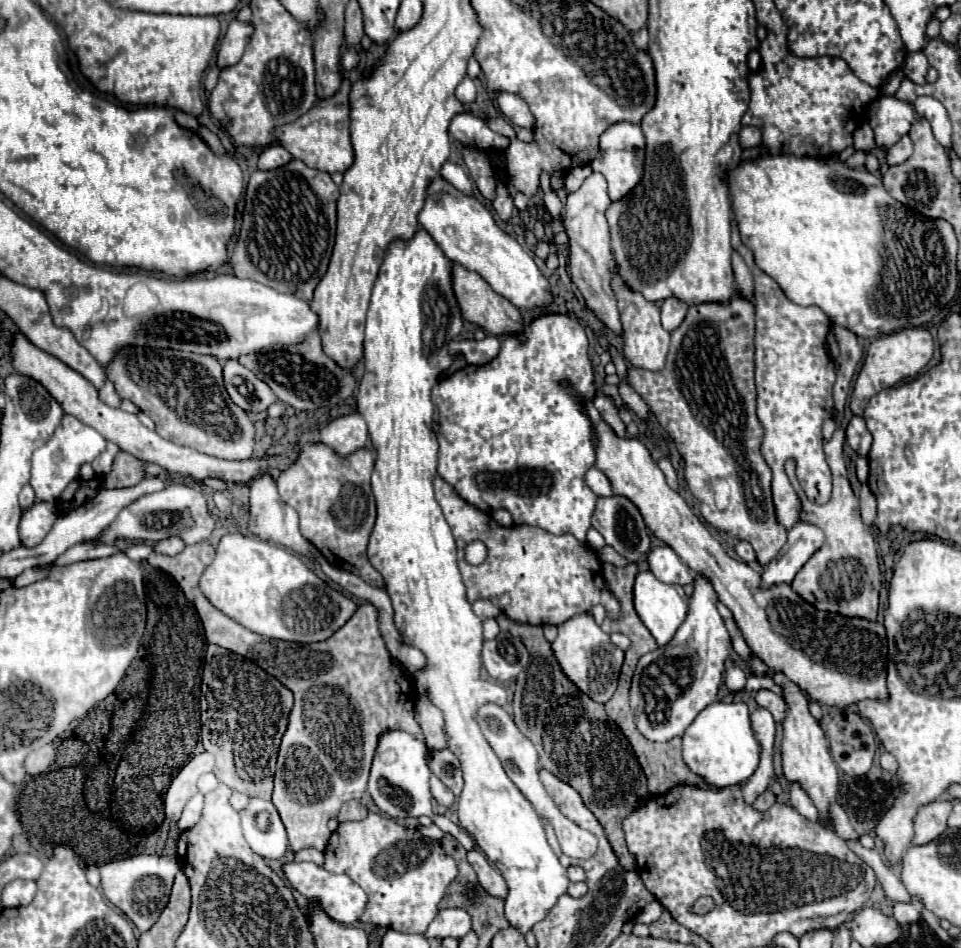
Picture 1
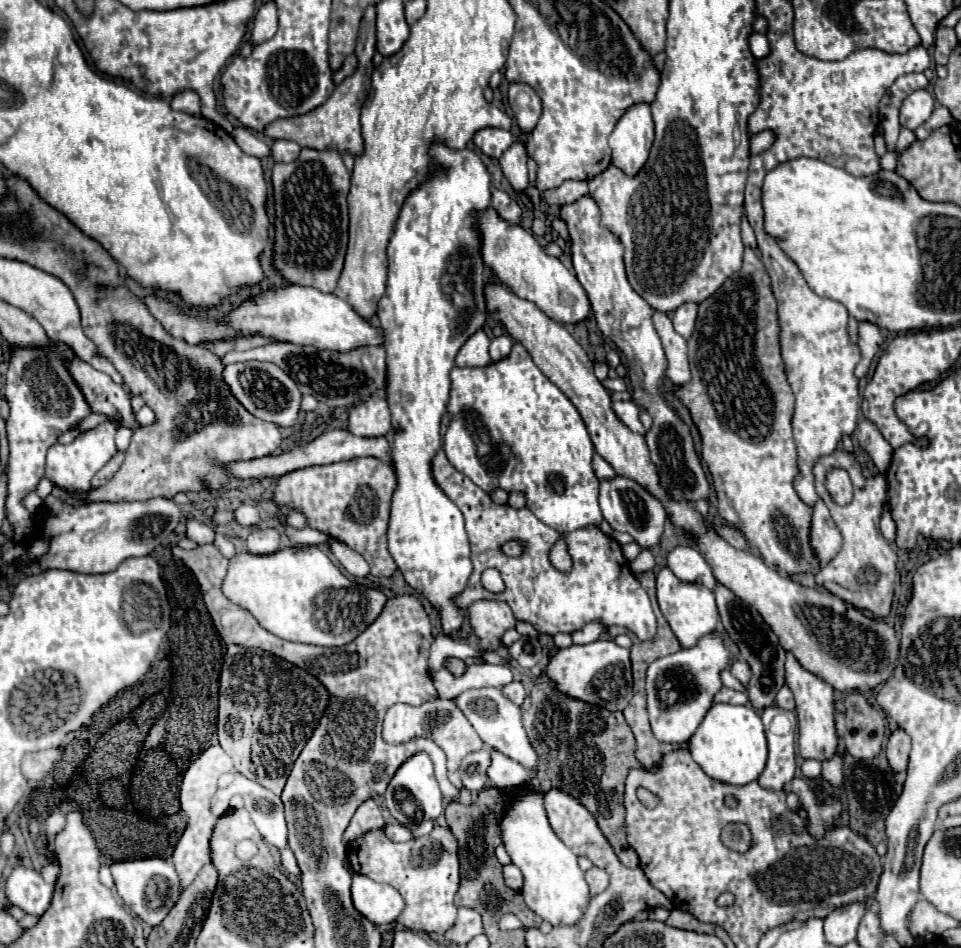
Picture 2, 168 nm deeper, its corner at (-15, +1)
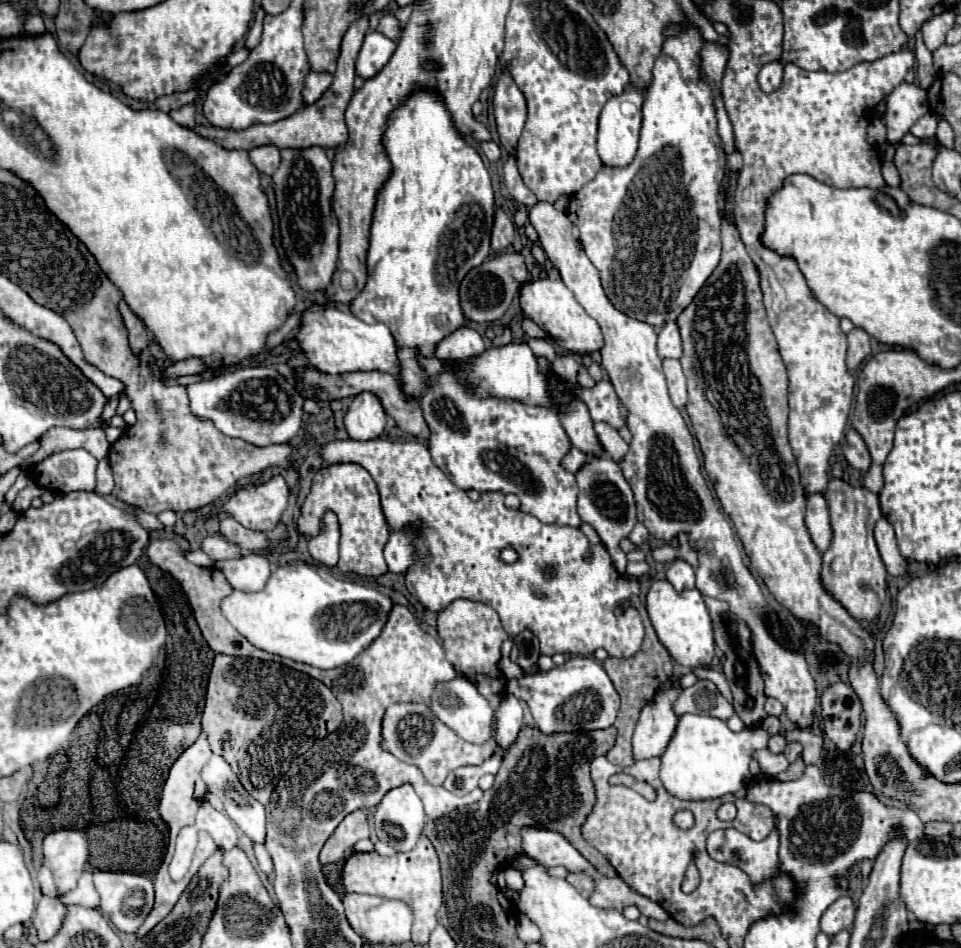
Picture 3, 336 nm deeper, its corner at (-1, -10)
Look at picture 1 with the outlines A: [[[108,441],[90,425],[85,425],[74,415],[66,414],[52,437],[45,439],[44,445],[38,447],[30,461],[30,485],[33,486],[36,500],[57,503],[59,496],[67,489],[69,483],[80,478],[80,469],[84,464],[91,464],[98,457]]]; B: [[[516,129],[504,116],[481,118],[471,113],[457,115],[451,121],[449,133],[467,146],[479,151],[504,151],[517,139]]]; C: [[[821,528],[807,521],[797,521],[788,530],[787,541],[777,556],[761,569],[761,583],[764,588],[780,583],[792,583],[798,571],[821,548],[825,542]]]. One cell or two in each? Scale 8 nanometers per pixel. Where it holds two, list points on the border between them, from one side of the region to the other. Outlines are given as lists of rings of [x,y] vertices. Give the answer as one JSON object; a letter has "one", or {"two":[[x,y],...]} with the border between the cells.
{"A":"one","B":{"two":[[485,119],[485,122],[492,130],[505,134],[512,141]]},"C":"one"}

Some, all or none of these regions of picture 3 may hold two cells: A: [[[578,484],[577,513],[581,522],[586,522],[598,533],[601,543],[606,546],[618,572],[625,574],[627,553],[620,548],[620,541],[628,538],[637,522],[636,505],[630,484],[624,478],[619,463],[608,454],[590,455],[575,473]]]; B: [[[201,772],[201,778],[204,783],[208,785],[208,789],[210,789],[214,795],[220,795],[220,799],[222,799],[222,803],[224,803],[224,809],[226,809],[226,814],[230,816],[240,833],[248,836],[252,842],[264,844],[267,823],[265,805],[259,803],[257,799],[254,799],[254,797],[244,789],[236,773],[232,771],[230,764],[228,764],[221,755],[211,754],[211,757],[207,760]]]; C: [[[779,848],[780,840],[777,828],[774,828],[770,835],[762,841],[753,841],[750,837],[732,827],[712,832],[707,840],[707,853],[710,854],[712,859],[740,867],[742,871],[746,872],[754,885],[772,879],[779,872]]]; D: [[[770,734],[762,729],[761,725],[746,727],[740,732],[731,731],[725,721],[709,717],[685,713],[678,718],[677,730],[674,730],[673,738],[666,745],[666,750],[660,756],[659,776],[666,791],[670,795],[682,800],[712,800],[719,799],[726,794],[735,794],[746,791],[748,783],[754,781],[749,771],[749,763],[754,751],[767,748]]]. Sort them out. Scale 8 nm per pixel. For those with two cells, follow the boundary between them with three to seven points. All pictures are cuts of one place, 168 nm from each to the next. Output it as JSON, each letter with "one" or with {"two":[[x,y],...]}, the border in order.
{"A":"one","B":"one","C":"one","D":"one"}

